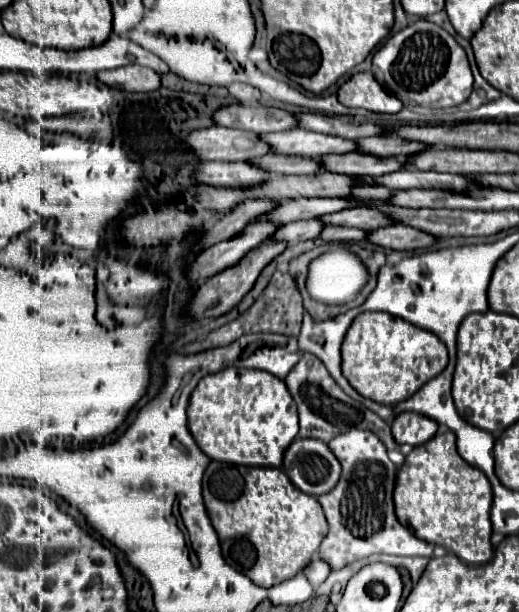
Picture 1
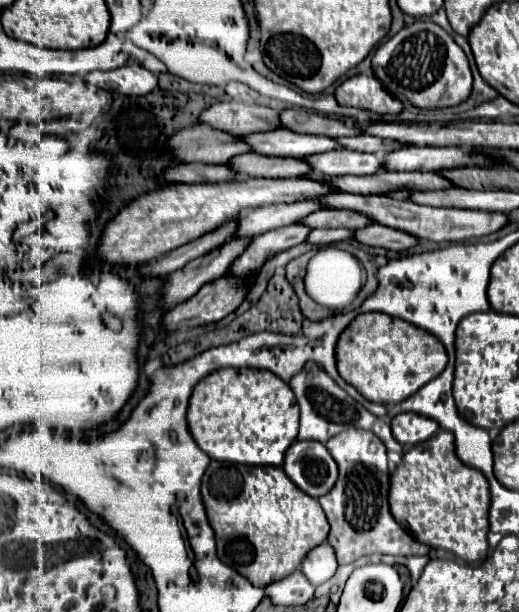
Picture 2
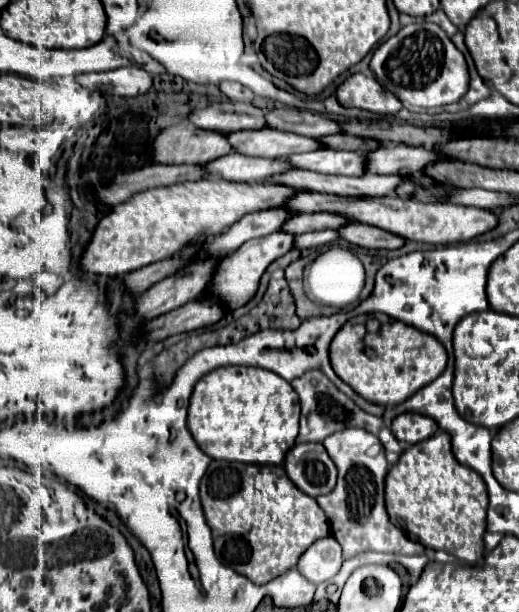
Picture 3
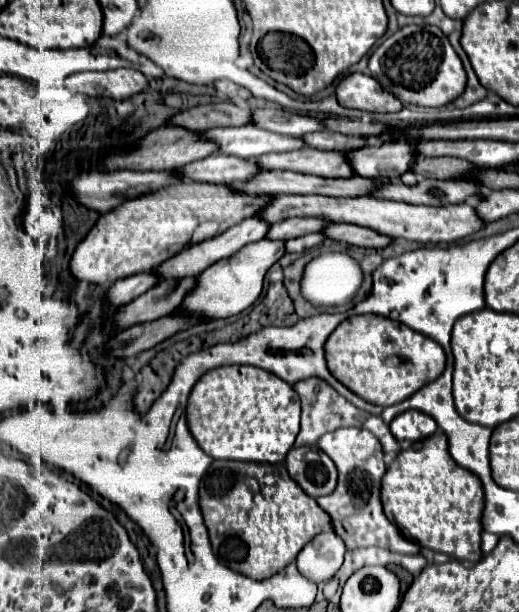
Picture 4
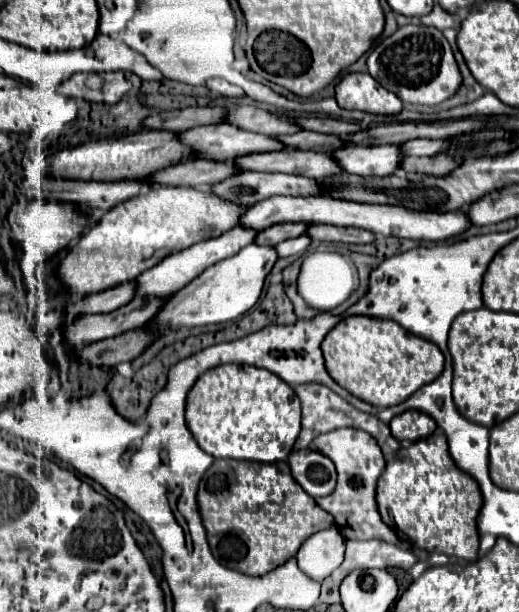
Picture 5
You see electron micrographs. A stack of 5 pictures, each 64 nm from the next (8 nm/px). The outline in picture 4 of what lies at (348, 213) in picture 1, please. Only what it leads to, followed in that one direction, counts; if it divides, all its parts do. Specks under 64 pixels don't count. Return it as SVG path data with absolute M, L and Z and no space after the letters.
M308 216L308 218L288 218L288 220L272 224L272 228L268 232L268 238L290 240L290 238L298 238L298 236L304 236L304 234L310 234L310 232L322 232L328 224L330 224L328 220L314 218L314 216Z

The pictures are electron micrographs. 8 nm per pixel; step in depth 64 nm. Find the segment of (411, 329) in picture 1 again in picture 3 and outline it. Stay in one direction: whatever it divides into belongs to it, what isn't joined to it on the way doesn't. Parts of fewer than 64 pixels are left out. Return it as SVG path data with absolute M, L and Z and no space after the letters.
M360 314L350 318L330 344L330 362L338 376L362 398L380 406L396 406L436 380L446 368L444 346L426 332L386 314Z

